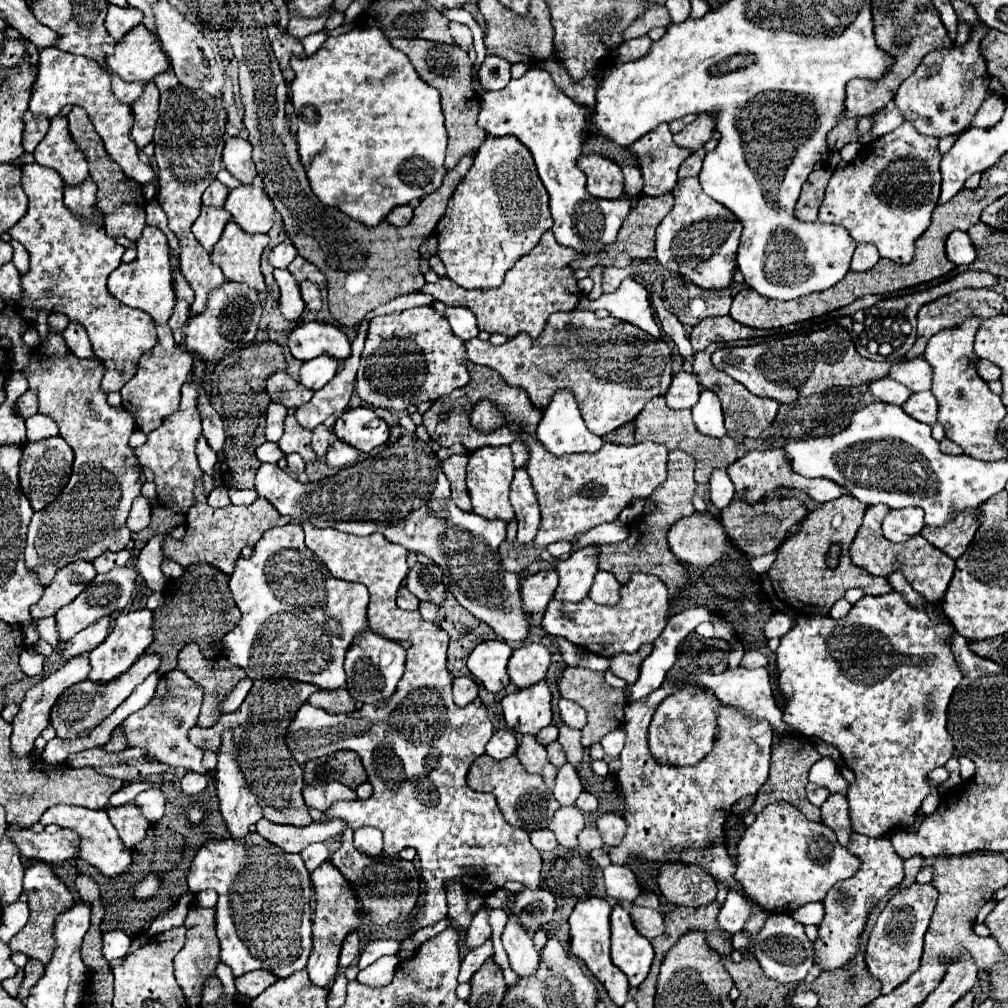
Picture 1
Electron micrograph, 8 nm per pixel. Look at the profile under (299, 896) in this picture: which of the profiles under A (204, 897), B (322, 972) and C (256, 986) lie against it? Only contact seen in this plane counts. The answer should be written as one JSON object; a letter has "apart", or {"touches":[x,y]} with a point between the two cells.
{"A":{"touches":[214,891]},"B":{"touches":[311,938]},"C":{"touches":[259,969]}}

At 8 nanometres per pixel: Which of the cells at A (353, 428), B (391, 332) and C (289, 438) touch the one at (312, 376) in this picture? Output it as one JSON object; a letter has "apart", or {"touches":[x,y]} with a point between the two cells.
{"A":"apart","B":"apart","C":"apart"}

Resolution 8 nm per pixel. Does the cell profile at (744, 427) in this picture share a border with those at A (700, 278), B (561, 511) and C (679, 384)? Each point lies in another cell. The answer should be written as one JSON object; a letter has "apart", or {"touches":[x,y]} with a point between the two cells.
{"A":"apart","B":"apart","C":{"touches":[697,380]}}

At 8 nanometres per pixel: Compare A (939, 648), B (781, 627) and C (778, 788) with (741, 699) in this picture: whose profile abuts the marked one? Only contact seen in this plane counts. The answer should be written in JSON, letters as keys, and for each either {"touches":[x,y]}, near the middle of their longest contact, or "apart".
{"A":{"touches":[784,722]},"B":"apart","C":{"touches":[784,734]}}

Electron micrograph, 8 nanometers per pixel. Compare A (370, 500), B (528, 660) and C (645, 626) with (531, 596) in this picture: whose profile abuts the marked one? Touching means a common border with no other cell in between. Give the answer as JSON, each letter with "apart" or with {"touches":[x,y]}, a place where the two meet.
{"A":{"touches":[522,598]},"B":"apart","C":{"touches":[547,606]}}

